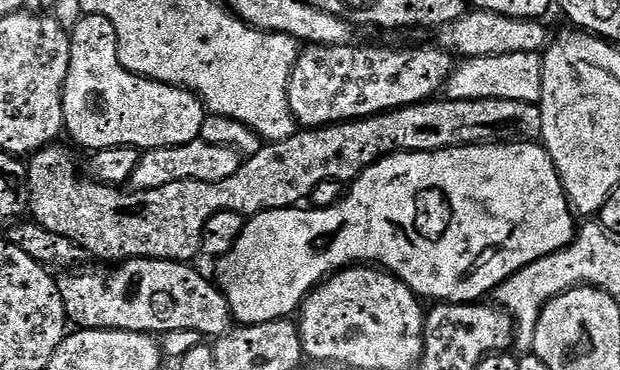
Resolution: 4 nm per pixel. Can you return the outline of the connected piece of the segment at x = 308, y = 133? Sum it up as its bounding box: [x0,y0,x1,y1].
[27,99,542,264]

